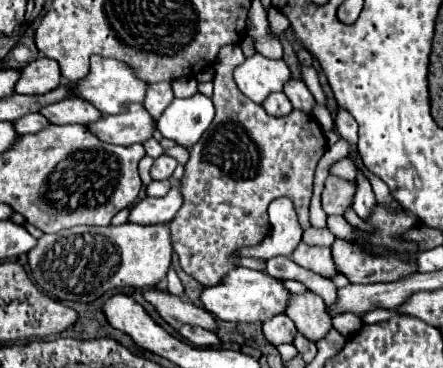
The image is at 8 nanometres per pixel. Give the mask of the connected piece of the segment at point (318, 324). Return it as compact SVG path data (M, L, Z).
M312 292L304 294L290 294L292 300L288 300L286 316L292 318L298 332L308 336L308 340L318 342L326 336L326 332L332 328L332 318L326 312L326 304L320 296Z

